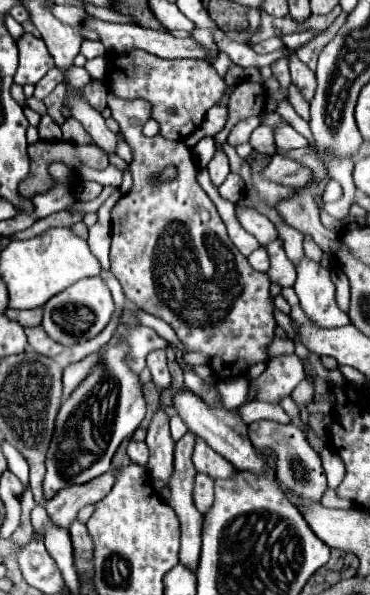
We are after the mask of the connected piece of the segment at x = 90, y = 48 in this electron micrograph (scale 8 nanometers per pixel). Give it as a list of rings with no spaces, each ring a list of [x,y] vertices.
[[[85,39],[83,45],[81,45],[81,53],[83,53],[87,59],[93,59],[93,57],[97,57],[97,55],[103,55],[105,49],[101,47],[99,41],[89,41],[89,39]]]

